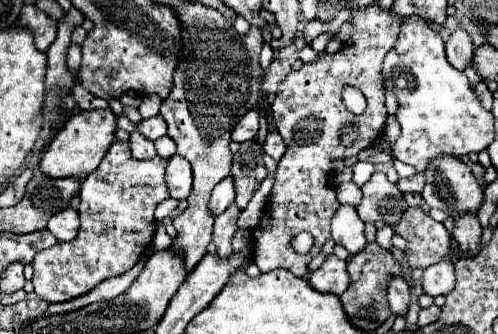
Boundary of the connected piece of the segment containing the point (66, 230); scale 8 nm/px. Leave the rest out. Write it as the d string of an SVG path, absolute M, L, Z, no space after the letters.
M71 206L61 210L61 214L55 214L49 224L47 230L59 240L59 242L67 242L73 240L79 232L79 214L77 210L73 210Z

